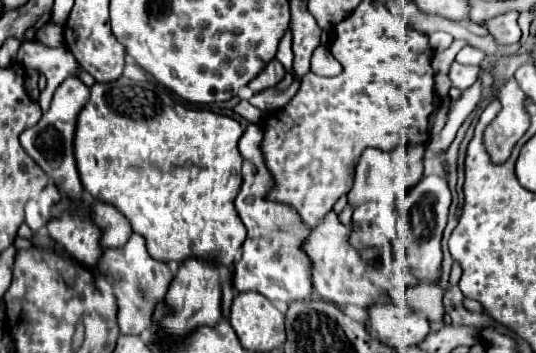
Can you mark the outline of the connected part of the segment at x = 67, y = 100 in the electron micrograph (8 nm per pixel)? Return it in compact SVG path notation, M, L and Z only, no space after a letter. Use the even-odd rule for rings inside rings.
M76 76L66 78L56 88L52 104L50 104L48 112L40 118L40 122L20 134L20 144L32 156L32 160L36 160L36 164L40 164L40 168L44 168L44 172L64 192L64 196L76 198L78 202L84 194L84 188L82 188L82 182L78 178L78 168L76 168L76 162L74 162L72 138L74 138L74 130L76 130L78 112L82 110L86 100L88 100L88 86Z

